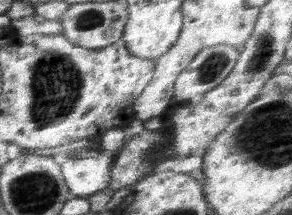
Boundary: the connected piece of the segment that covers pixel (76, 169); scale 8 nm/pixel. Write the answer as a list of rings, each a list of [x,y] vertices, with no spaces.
[[[67,157],[63,164],[63,178],[74,197],[87,198],[111,185],[112,162],[98,162],[98,158]]]

